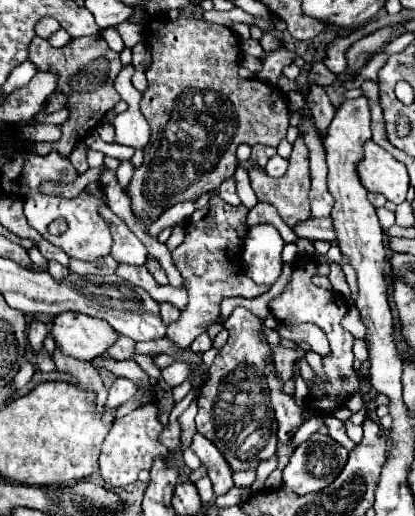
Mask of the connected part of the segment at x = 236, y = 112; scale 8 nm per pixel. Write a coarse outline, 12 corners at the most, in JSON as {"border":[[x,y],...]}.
{"border":[[145,27],[145,161],[125,193],[149,225],[277,147],[285,95],[239,77],[229,27]]}

